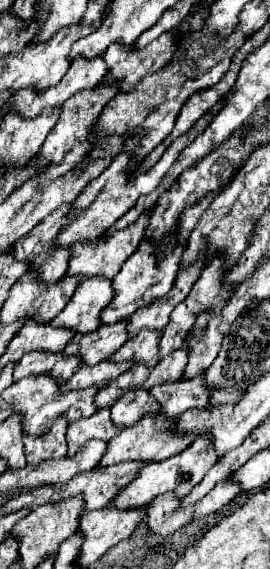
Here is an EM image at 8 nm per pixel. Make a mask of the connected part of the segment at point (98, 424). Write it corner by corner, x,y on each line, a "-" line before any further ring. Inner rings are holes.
110,407
98,409
92,417
78,419
68,425
68,455
74,455
74,451
78,451
78,447
82,447
82,443
90,439
110,441
114,435
118,435
118,431
120,427
114,425
110,419

